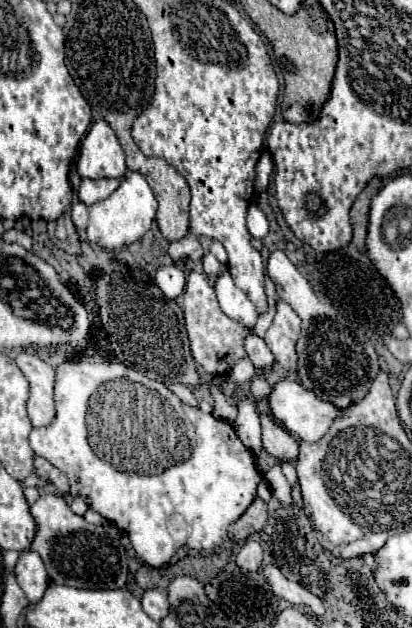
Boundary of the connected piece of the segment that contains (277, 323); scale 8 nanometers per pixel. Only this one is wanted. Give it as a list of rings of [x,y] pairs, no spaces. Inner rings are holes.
[[[278,300],[274,322],[268,328],[264,340],[266,340],[268,348],[270,348],[270,352],[274,354],[276,362],[288,372],[296,370],[294,346],[296,346],[298,334],[300,334],[300,318],[298,318],[298,314],[284,300]]]

